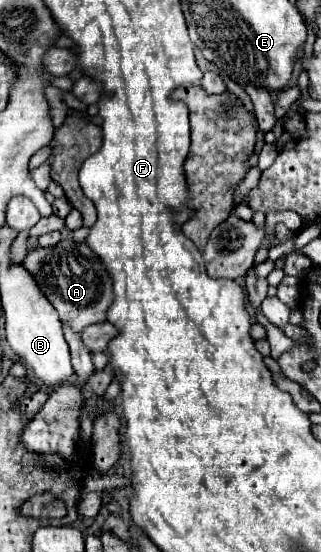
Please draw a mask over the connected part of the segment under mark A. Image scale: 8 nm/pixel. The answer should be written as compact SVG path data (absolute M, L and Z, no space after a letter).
M61 239L55 247L37 247L27 253L23 267L33 275L43 295L59 313L59 319L71 331L81 331L87 325L105 321L107 305L111 305L111 279L103 263L85 243Z

